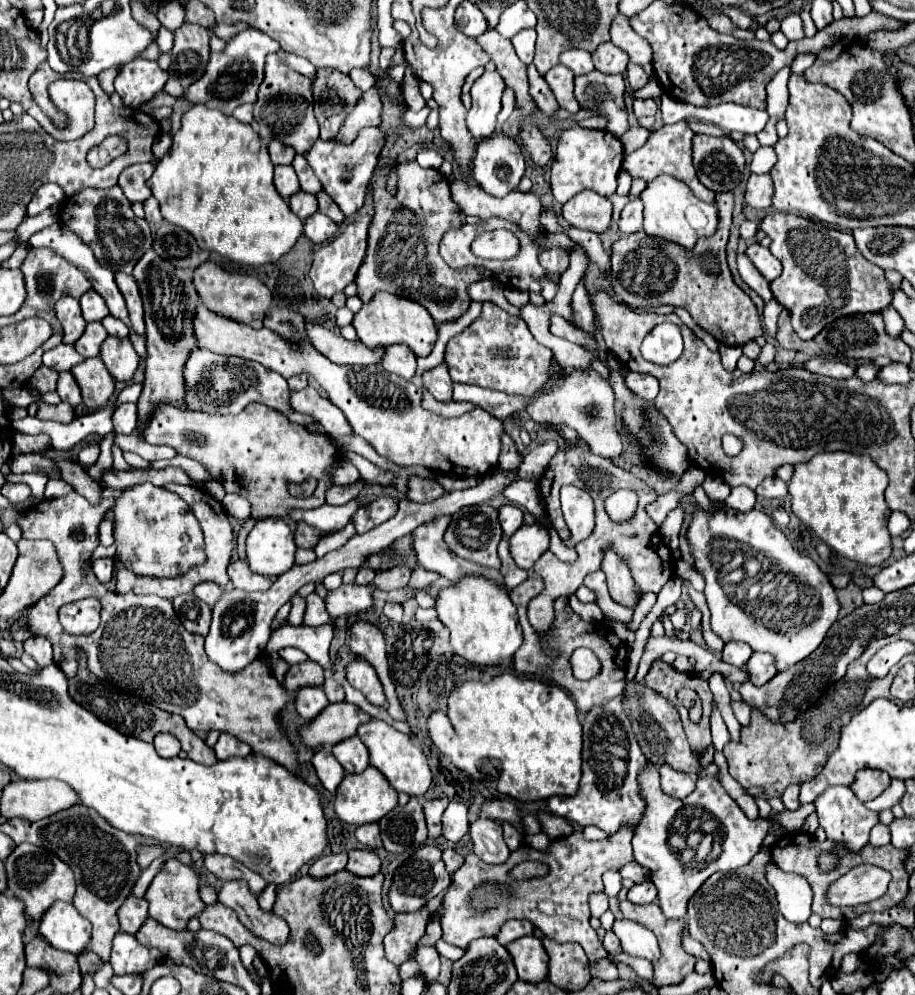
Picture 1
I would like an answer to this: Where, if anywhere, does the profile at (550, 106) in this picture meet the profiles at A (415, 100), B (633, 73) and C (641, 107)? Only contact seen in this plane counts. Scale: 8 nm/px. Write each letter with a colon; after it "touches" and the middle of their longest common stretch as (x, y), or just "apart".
A: apart
B: apart
C: apart

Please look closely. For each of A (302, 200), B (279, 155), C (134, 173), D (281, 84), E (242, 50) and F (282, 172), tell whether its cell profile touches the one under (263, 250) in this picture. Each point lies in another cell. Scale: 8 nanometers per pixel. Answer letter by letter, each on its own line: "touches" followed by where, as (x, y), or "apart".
A: touches (293, 212)
B: touches (269, 155)
C: touches (149, 178)
D: touches (258, 135)
E: touches (212, 108)
F: touches (276, 187)

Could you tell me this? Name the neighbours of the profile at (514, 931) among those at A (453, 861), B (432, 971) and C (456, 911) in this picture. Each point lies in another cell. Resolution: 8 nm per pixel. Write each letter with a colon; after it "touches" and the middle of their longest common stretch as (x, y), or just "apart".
A: apart
B: apart
C: touches (515, 919)

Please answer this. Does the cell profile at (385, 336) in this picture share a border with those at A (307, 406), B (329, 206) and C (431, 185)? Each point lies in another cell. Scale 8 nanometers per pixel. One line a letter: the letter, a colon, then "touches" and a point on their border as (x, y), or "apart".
A: apart
B: apart
C: touches (405, 298)

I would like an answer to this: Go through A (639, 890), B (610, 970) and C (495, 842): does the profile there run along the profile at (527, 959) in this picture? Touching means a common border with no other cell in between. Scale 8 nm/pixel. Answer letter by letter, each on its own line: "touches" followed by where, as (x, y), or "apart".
A: apart
B: apart
C: apart

